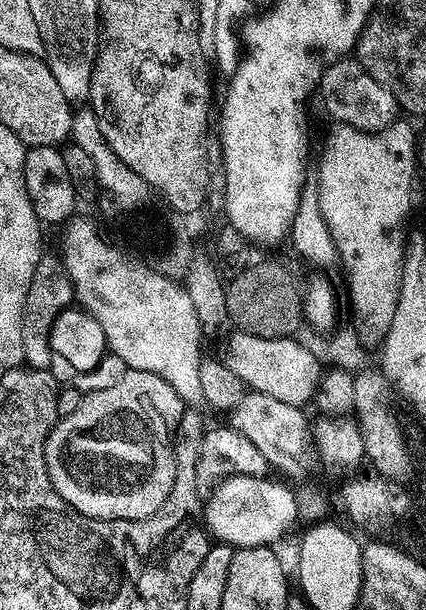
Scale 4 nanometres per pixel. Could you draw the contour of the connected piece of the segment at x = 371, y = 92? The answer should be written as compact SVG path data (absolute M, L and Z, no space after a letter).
M341 58L333 62L322 74L318 85L318 96L324 103L324 108L337 124L354 126L363 132L381 132L389 128L393 120L397 119L398 109L394 94L386 90L361 66L355 58Z

